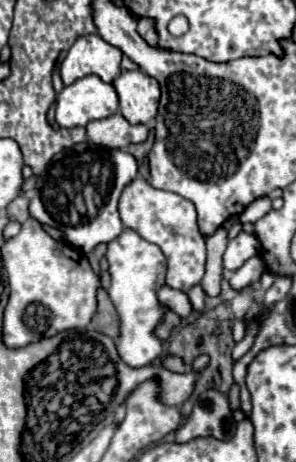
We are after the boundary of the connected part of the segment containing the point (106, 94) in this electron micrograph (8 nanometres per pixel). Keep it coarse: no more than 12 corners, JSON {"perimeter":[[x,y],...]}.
{"perimeter":[[76,80],[58,94],[56,122],[86,126],[118,112],[112,84]]}

